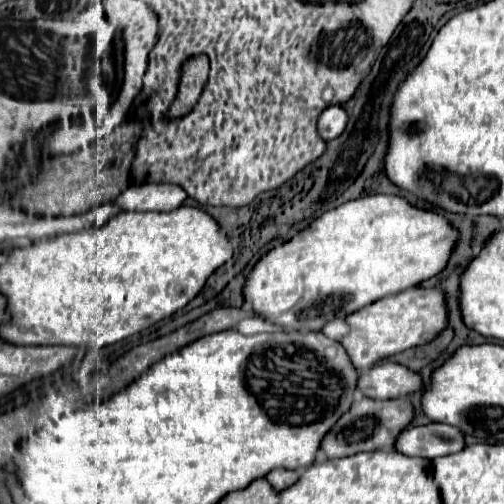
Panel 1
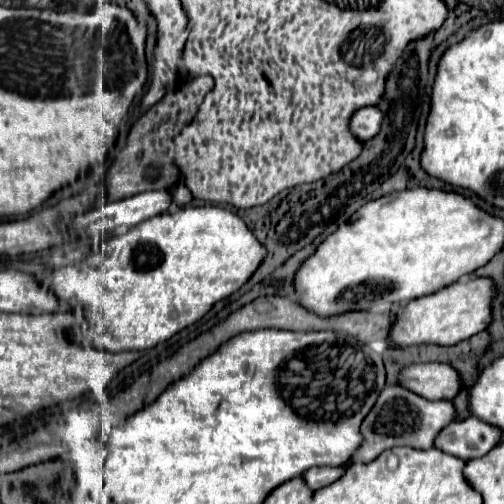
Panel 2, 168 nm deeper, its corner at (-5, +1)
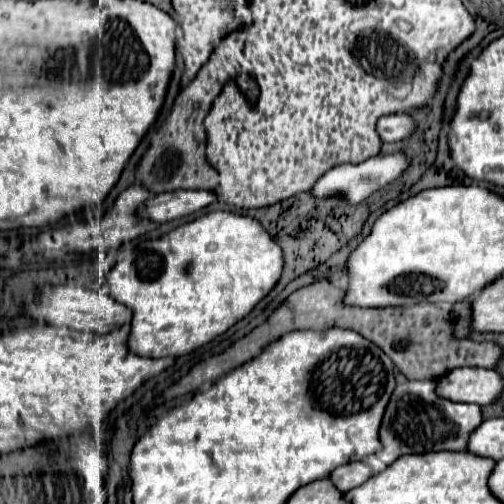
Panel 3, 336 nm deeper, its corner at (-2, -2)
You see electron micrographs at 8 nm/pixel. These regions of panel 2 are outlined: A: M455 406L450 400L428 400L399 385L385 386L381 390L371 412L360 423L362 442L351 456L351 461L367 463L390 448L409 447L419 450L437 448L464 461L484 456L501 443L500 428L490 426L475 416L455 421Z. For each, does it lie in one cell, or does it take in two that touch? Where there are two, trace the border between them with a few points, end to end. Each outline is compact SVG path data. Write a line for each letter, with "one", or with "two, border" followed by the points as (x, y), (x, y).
A: two, border (454, 421), (450, 421), (435, 436), (432, 442), (433, 446)

